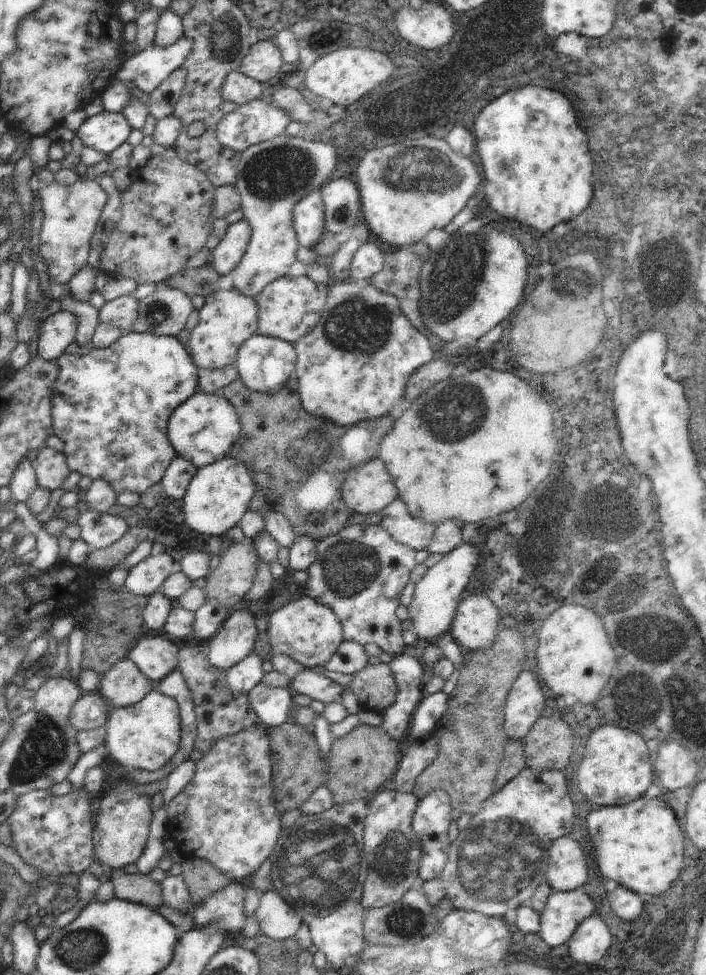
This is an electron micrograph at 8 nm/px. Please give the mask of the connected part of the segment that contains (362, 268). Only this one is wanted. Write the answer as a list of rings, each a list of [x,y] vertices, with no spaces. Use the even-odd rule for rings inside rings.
[[[368,241],[364,242],[354,253],[350,280],[366,282],[370,277],[380,272],[384,264],[383,253],[381,245]]]

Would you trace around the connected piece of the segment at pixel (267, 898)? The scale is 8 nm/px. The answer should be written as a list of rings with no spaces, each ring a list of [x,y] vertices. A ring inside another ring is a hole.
[[[267,891],[262,895],[255,917],[262,934],[277,941],[294,937],[303,923],[302,915],[299,915],[278,891]]]

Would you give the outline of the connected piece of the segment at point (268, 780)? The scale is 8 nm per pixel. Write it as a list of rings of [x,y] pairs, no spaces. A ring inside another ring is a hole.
[[[247,724],[237,735],[222,737],[195,767],[192,780],[168,804],[167,836],[175,840],[175,848],[184,859],[208,861],[231,881],[238,882],[254,874],[264,860],[273,856],[284,833],[282,815],[277,813],[273,799],[273,762],[267,728]]]

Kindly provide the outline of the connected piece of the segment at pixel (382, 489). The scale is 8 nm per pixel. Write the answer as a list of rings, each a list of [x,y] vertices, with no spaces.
[[[376,456],[349,470],[341,485],[341,498],[354,513],[382,514],[398,498],[398,491],[386,464]]]

